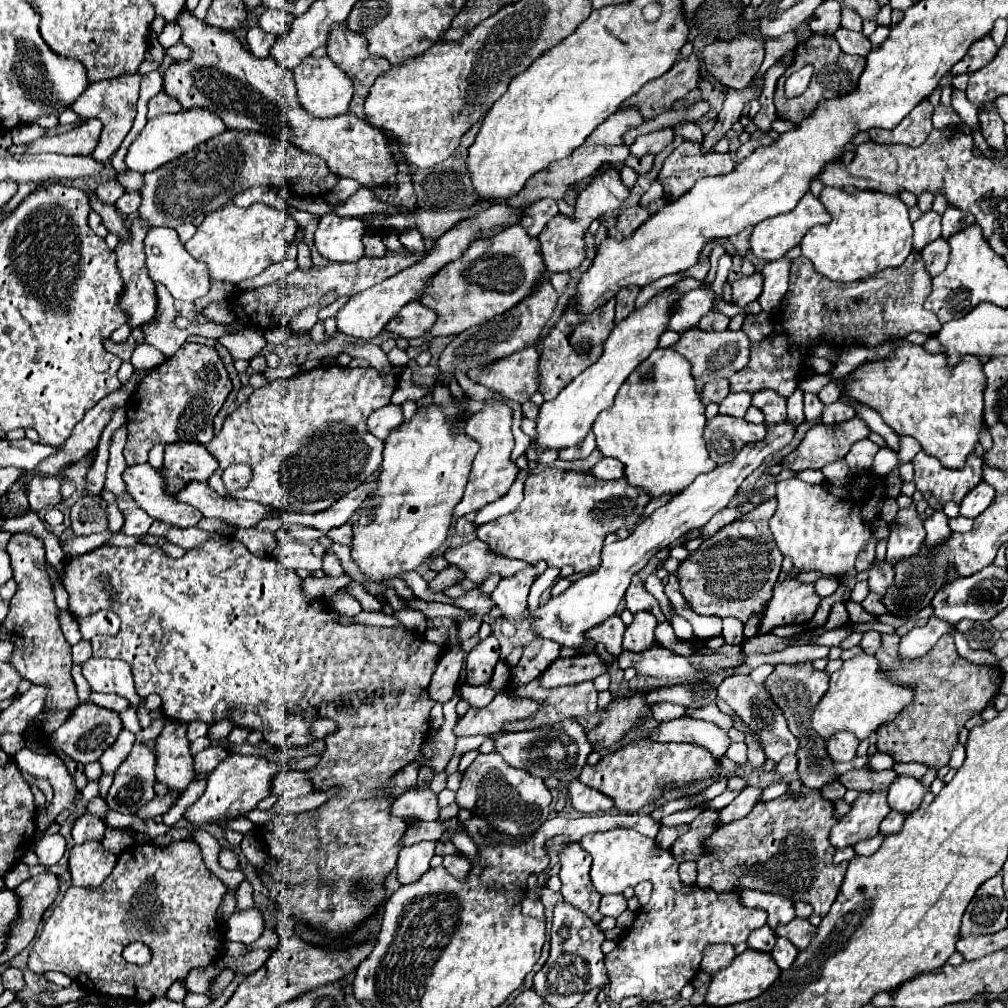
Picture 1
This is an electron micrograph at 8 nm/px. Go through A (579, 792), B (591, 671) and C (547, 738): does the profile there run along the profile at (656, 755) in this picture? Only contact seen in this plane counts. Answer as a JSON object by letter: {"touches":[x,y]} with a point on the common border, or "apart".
{"A":{"touches":[598,790]},"B":"apart","C":{"touches":[581,771]}}

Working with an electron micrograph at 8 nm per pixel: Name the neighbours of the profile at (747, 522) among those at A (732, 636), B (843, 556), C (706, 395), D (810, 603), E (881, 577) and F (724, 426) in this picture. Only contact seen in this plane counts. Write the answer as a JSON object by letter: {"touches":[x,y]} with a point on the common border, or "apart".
{"A":{"touches":[735,619]},"B":{"touches":[772,532]},"C":"apart","D":{"touches":[769,602]},"E":"apart","F":"apart"}

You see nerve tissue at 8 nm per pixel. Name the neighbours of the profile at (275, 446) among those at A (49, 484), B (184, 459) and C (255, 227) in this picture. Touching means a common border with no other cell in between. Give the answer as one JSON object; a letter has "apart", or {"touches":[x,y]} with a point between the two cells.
{"A":"apart","B":{"touches":[215,459]},"C":"apart"}

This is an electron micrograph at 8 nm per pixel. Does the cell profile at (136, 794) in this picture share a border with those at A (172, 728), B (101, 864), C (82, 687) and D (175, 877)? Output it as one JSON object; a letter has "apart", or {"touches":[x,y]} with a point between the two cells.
{"A":{"touches":[156,765]},"B":"apart","C":"apart","D":"apart"}

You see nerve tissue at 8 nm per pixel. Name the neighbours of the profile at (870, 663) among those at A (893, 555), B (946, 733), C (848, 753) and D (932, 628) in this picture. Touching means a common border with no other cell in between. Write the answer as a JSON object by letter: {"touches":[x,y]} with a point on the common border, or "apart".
{"A":"apart","B":{"touches":[896,682]},"C":{"touches":[845,729]},"D":"apart"}

